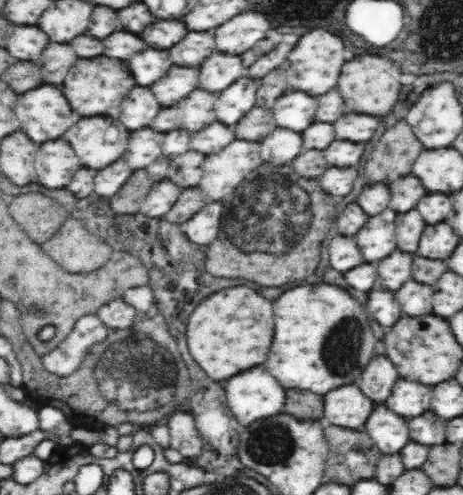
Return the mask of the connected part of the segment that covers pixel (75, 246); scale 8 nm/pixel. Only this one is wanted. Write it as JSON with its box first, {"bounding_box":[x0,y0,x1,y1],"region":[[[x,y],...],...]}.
{"bounding_box":[41,214,113,273],"region":[[[72,214],[72,219],[66,219],[60,226],[58,232],[41,245],[41,248],[59,263],[67,272],[85,273],[100,269],[111,259],[113,248],[102,243],[96,235],[88,232],[84,224],[87,222],[80,214]]]}

